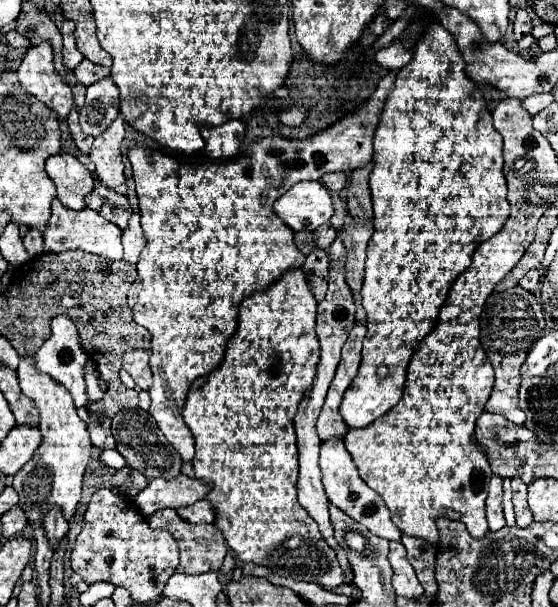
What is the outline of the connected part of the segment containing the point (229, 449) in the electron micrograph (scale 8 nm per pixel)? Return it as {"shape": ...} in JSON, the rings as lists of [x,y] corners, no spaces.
{"shape":[[[292,267],[286,271],[286,275],[282,275],[282,279],[276,285],[270,285],[264,291],[252,293],[248,295],[242,305],[240,305],[240,315],[238,315],[238,329],[234,333],[234,337],[228,341],[226,345],[226,355],[222,359],[222,363],[216,367],[216,371],[208,373],[206,379],[200,383],[198,389],[190,389],[188,391],[188,399],[184,405],[184,423],[190,427],[194,439],[196,439],[196,457],[192,461],[196,477],[200,477],[206,485],[210,485],[210,493],[208,493],[208,501],[214,505],[216,509],[216,527],[222,531],[224,539],[228,541],[228,545],[232,547],[232,551],[238,555],[240,561],[244,563],[254,563],[254,565],[264,565],[270,571],[282,575],[282,577],[290,577],[296,581],[312,581],[324,587],[338,587],[344,585],[344,573],[338,565],[336,553],[326,545],[324,537],[318,531],[316,521],[300,507],[298,499],[296,499],[296,479],[298,479],[298,451],[296,451],[296,433],[294,429],[294,416],[300,399],[304,397],[306,389],[312,385],[314,375],[316,375],[316,365],[320,359],[320,345],[318,345],[318,337],[316,337],[316,299],[306,283],[304,271],[302,267]]]}

